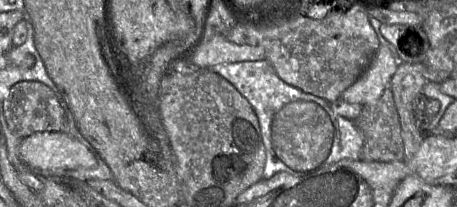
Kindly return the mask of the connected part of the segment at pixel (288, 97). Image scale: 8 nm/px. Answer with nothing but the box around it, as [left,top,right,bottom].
[208,60,363,179]

